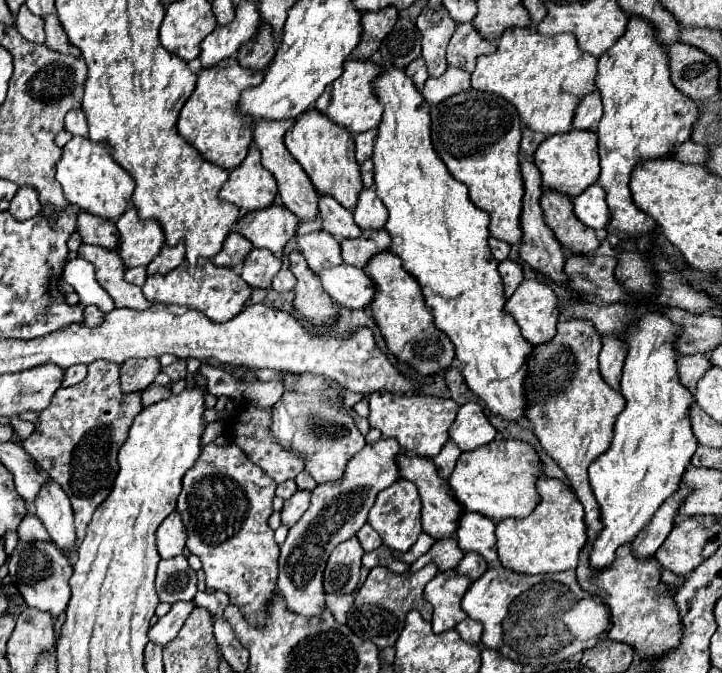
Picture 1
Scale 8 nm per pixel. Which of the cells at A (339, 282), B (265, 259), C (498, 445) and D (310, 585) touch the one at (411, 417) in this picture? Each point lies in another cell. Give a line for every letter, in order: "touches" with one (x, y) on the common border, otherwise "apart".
A: apart
B: apart
C: touches (442, 449)
D: touches (393, 438)

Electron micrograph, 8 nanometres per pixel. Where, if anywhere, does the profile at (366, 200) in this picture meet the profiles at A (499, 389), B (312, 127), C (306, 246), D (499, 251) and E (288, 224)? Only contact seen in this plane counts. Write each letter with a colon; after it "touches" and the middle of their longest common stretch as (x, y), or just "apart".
A: touches (382, 204)
B: touches (357, 200)
C: apart
D: apart
E: apart

